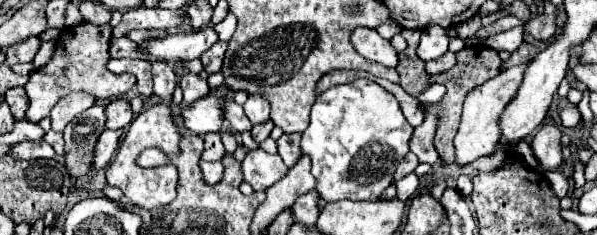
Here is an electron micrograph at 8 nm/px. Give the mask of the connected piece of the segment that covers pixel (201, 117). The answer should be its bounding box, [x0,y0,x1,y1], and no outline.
[183,89,229,135]

